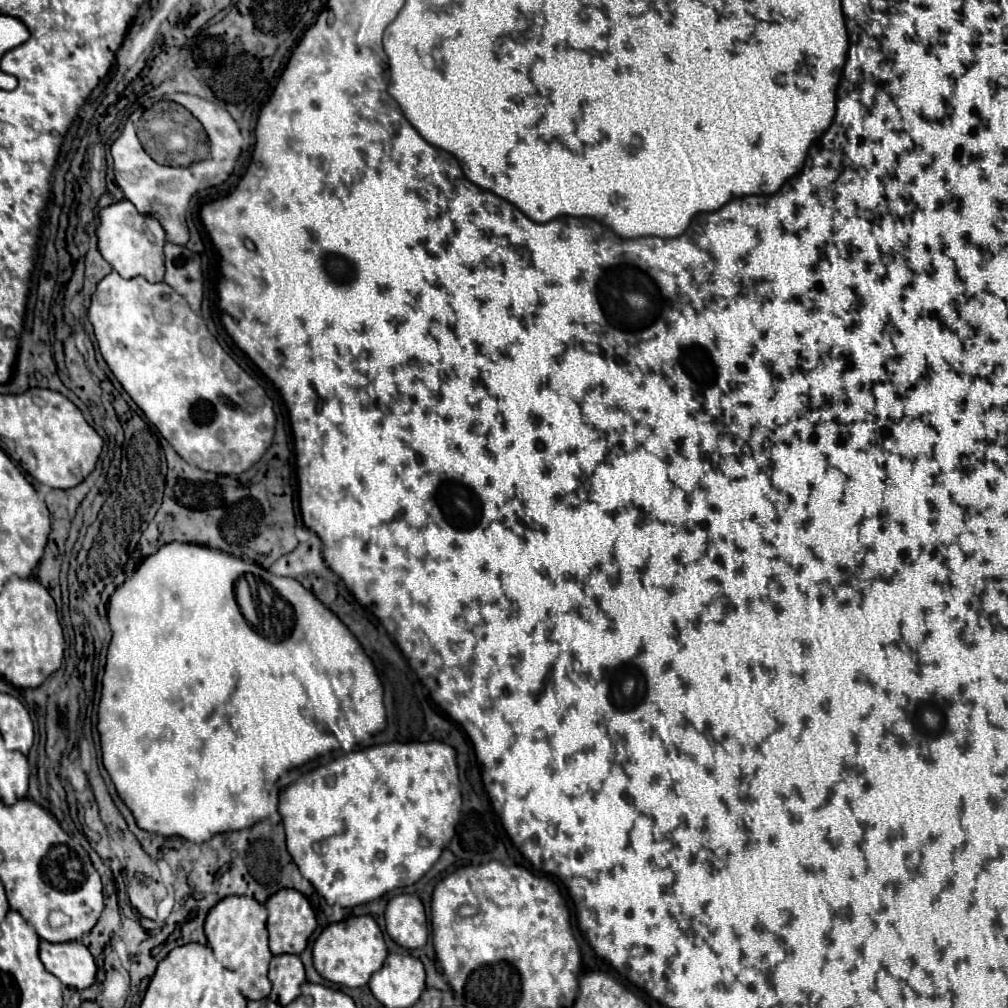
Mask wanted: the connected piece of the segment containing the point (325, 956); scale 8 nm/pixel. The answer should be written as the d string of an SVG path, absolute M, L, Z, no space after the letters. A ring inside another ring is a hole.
M369 915L347 917L345 921L327 925L313 945L313 963L317 973L331 983L339 983L347 987L367 985L371 975L379 971L379 967L383 967L385 957L387 957L387 947L385 947L383 933L379 925L373 921L373 917Z

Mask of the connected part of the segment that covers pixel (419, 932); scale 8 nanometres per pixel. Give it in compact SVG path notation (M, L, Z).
M395 895L385 909L389 937L407 949L417 949L427 943L427 917L417 895Z

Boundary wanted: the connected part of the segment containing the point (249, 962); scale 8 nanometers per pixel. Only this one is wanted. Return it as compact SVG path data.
M229 895L221 899L205 917L205 935L209 947L223 967L237 971L241 975L241 993L247 999L265 999L271 993L271 983L267 979L271 951L267 947L267 909L259 901L243 895Z

